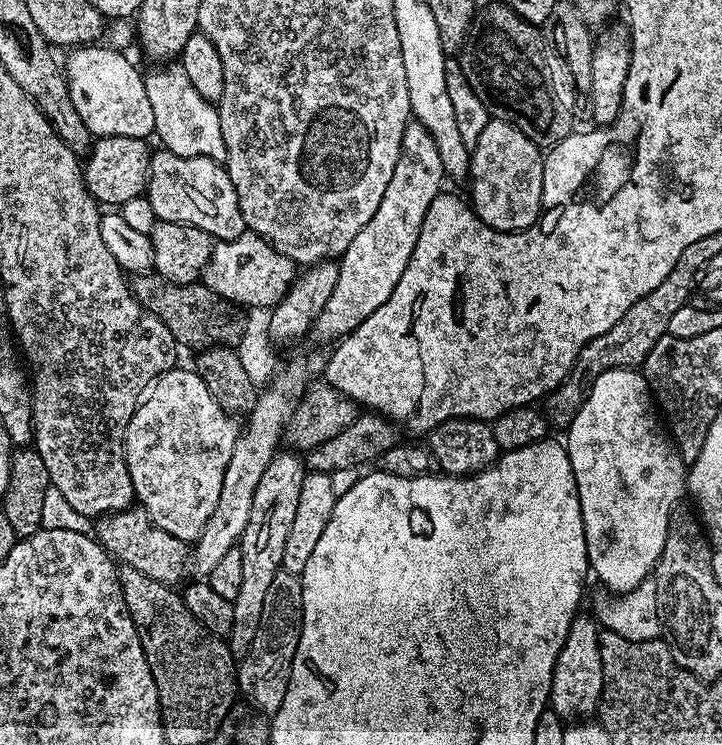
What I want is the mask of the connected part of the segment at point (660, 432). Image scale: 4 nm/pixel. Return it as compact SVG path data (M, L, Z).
M611 368L602 374L598 374L598 378L592 383L592 387L588 389L588 397L582 402L578 414L574 414L574 418L568 423L566 435L568 435L568 440L566 439L568 457L570 458L570 466L574 470L576 493L582 510L584 541L588 547L588 567L591 575L597 576L609 588L609 593L621 594L632 591L642 581L653 575L656 563L660 561L662 546L668 537L668 523L672 517L672 509L681 503L680 495L683 497L686 492L686 465L683 458L680 457L680 451L672 443L657 409L654 407L652 394L648 390L648 384L644 381L643 371L635 368Z

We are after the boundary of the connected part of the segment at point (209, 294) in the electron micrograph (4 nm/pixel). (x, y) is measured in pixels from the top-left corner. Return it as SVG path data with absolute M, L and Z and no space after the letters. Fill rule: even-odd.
M155 272L135 273L129 279L132 296L149 315L156 316L170 330L177 345L195 350L217 346L235 346L242 338L244 320L229 308L229 301L206 287L202 282L194 284L172 283Z

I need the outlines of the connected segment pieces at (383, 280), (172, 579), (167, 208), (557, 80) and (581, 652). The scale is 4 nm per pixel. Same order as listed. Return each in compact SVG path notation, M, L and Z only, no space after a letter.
M410 122L402 134L402 146L398 154L398 166L394 166L394 175L390 177L390 186L386 186L386 194L382 194L382 202L378 202L378 210L374 210L374 218L358 230L354 242L345 250L339 261L340 277L338 286L334 286L334 294L330 294L322 314L318 314L314 332L324 340L339 341L350 333L390 294L394 294L394 286L398 286L398 278L402 278L402 270L412 257L414 246L418 242L418 234L422 230L422 218L426 218L426 210L430 210L430 202L442 191L440 184L446 180L442 166L442 158L438 158L438 146L434 138L426 130L426 126Z
M139 506L99 517L94 524L94 538L108 551L113 561L134 566L134 570L146 574L146 578L154 578L169 586L179 585L185 579L184 572L186 576L190 568L189 545L174 538L174 534L166 534L166 530L148 516L147 510Z
M167 150L152 152L152 165L148 167L148 186L146 195L154 210L157 221L189 224L202 230L213 241L223 242L242 236L245 232L241 206L238 204L234 182L230 182L227 167L221 161L202 158L201 156L176 156Z
M503 2L483 5L472 18L458 59L466 82L486 106L489 117L513 124L536 144L551 146L577 127L572 113L577 85L549 37L540 32L537 25L526 22Z
M578 614L570 622L570 630L566 634L566 642L556 659L552 675L552 694L550 697L551 711L557 712L561 718L588 718L600 707L600 695L604 689L604 663L600 653L600 633L597 621L591 615Z

